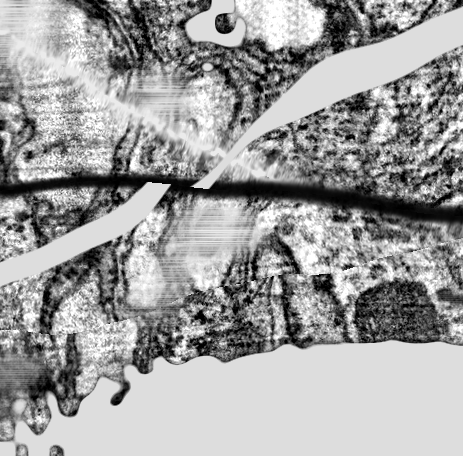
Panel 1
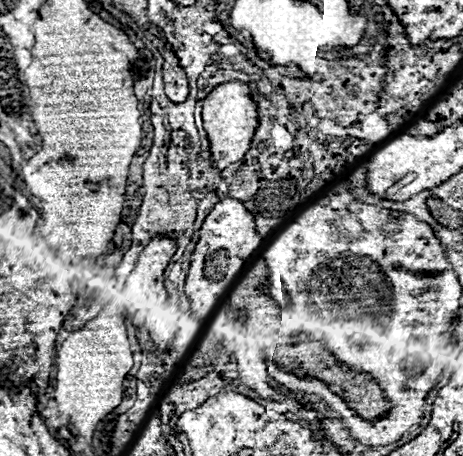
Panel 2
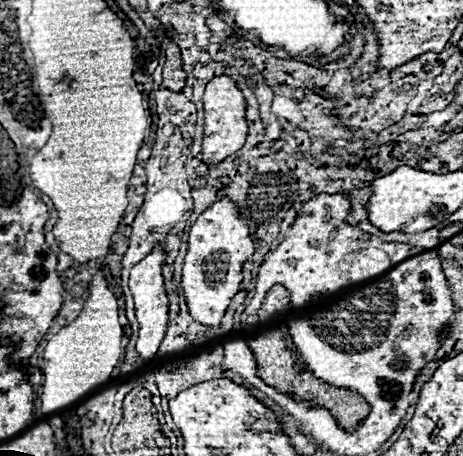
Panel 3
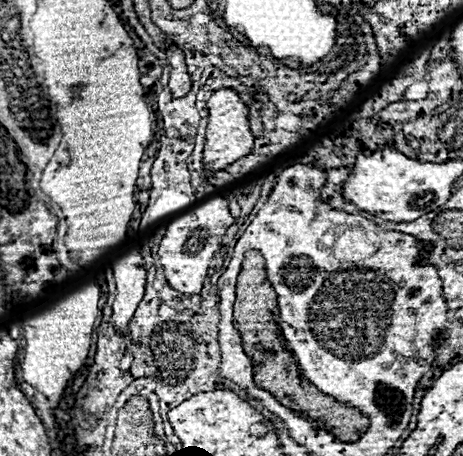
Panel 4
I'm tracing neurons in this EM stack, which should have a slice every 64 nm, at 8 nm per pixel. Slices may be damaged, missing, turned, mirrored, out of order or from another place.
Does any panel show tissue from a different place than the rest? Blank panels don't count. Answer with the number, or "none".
none

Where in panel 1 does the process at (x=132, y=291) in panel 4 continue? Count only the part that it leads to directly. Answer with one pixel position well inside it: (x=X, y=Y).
(x=146, y=279)

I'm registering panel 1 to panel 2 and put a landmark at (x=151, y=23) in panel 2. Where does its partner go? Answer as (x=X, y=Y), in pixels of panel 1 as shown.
(x=129, y=14)

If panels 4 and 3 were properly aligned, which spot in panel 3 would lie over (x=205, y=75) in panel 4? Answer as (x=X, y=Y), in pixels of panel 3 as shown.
(x=199, y=66)

